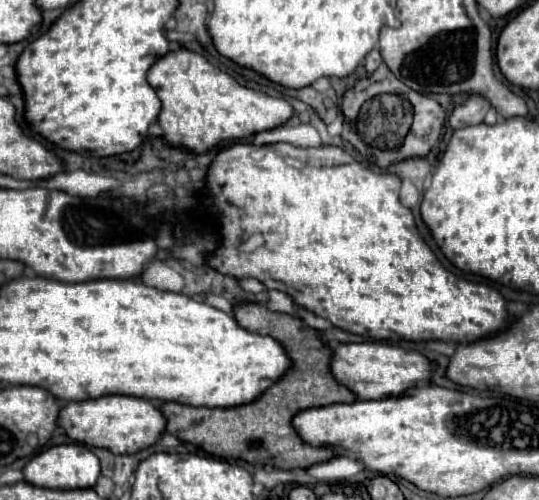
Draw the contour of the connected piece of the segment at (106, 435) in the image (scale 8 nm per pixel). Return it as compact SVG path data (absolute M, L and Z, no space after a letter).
M106 395L100 399L86 399L68 403L60 411L58 425L66 429L68 437L90 447L104 447L112 453L130 455L154 445L164 433L164 415L146 399L126 395Z

